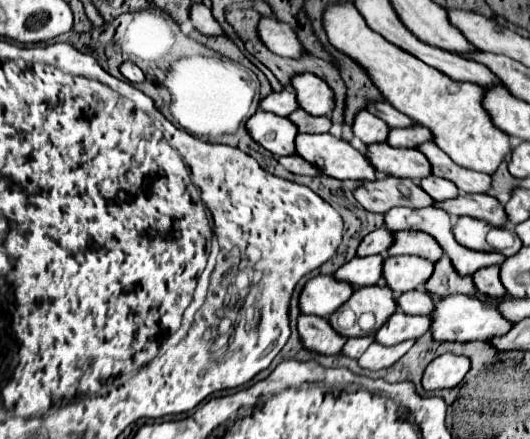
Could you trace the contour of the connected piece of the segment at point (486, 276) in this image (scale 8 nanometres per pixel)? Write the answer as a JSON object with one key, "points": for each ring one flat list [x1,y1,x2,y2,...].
{"points":[[497,265,485,267,485,269,477,271,477,273,473,273,473,283,483,295,493,297,493,299,501,299,507,293,501,279,499,279,499,267]]}

